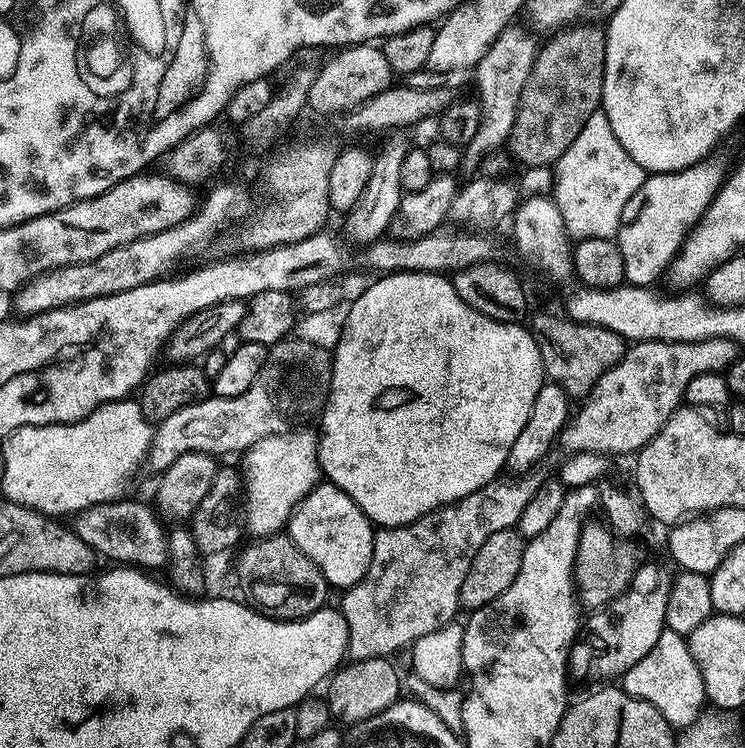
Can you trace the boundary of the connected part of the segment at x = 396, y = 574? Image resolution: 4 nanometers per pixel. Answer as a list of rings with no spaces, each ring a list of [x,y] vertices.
[[[540,470],[512,474],[509,480],[497,478],[484,488],[474,490],[474,494],[456,501],[455,504],[447,504],[444,508],[434,510],[414,522],[400,524],[396,528],[377,527],[370,566],[364,579],[347,589],[343,593],[344,601],[339,601],[338,604],[348,627],[347,655],[352,660],[379,656],[392,658],[399,648],[411,649],[418,638],[434,634],[439,628],[453,623],[457,619],[456,611],[461,611],[462,608],[462,582],[466,582],[466,574],[470,574],[470,564],[474,562],[474,556],[482,550],[482,544],[492,534],[519,525],[522,510],[526,510],[526,502],[530,502],[530,498],[538,494],[538,486],[542,486],[545,478],[545,473],[540,473]]]

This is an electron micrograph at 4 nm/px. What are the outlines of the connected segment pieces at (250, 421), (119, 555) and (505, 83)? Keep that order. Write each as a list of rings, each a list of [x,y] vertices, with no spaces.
[[[285,338],[268,348],[268,357],[258,370],[258,378],[246,390],[246,394],[238,394],[238,398],[222,398],[209,395],[207,398],[194,402],[190,406],[182,406],[170,418],[159,421],[152,433],[152,445],[148,448],[149,463],[153,473],[165,472],[170,465],[178,462],[182,454],[187,452],[205,452],[207,456],[223,458],[231,452],[243,454],[271,436],[286,436],[299,429],[307,420],[315,421],[328,404],[328,395],[332,389],[332,352],[312,340],[296,340]]]
[[[121,498],[108,504],[96,504],[81,513],[75,521],[74,531],[86,546],[90,546],[97,557],[105,556],[116,566],[131,566],[141,570],[156,570],[169,563],[168,532],[160,525],[161,517],[151,503]]]
[[[509,26],[504,33],[486,50],[474,69],[476,88],[482,122],[478,122],[478,134],[463,149],[463,167],[472,168],[481,163],[483,158],[493,150],[500,150],[508,143],[508,135],[512,132],[514,118],[518,114],[518,102],[522,98],[522,90],[526,90],[526,82],[536,62],[538,40],[535,40],[524,28]]]

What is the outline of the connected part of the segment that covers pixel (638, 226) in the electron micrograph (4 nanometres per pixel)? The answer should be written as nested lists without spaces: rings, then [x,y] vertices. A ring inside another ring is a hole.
[[[701,162],[682,172],[653,172],[645,175],[642,186],[638,186],[638,194],[634,194],[630,202],[626,202],[626,210],[622,210],[620,229],[616,231],[614,239],[620,247],[624,279],[629,285],[638,288],[655,285],[655,280],[663,272],[665,275],[666,269],[676,259],[684,241],[707,212],[725,179],[726,172],[720,168],[711,168],[710,165],[711,163]]]

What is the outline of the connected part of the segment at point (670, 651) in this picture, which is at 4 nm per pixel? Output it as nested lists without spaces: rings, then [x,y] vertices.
[[[665,628],[662,634],[658,634],[658,642],[654,642],[650,654],[646,654],[646,658],[642,658],[642,662],[630,666],[630,670],[624,673],[622,687],[634,698],[650,702],[650,706],[654,706],[658,710],[658,714],[662,714],[662,718],[666,718],[666,722],[673,730],[691,729],[695,725],[692,723],[699,718],[700,711],[706,708],[704,683],[702,682],[702,674],[698,670],[698,662],[694,662],[694,654],[690,654],[687,639],[674,634],[674,630],[669,628]]]

